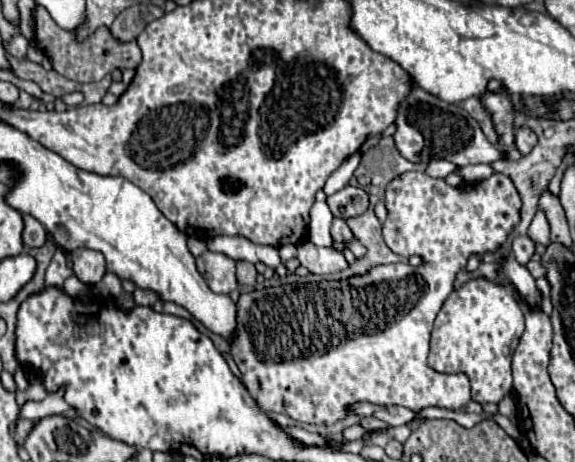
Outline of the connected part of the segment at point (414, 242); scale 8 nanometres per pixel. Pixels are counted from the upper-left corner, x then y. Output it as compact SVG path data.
M406 172L386 188L388 218L384 242L402 256L420 256L420 266L380 265L366 276L340 282L286 284L242 294L238 300L238 332L230 344L242 380L264 412L282 412L296 422L332 426L350 414L350 406L370 402L380 406L404 406L414 412L440 406L460 410L470 402L466 374L440 374L428 368L428 342L432 322L442 302L454 290L454 280L464 270L470 254L482 256L504 246L508 234L520 224L520 194L512 180L494 172L476 184L450 186L426 172Z

